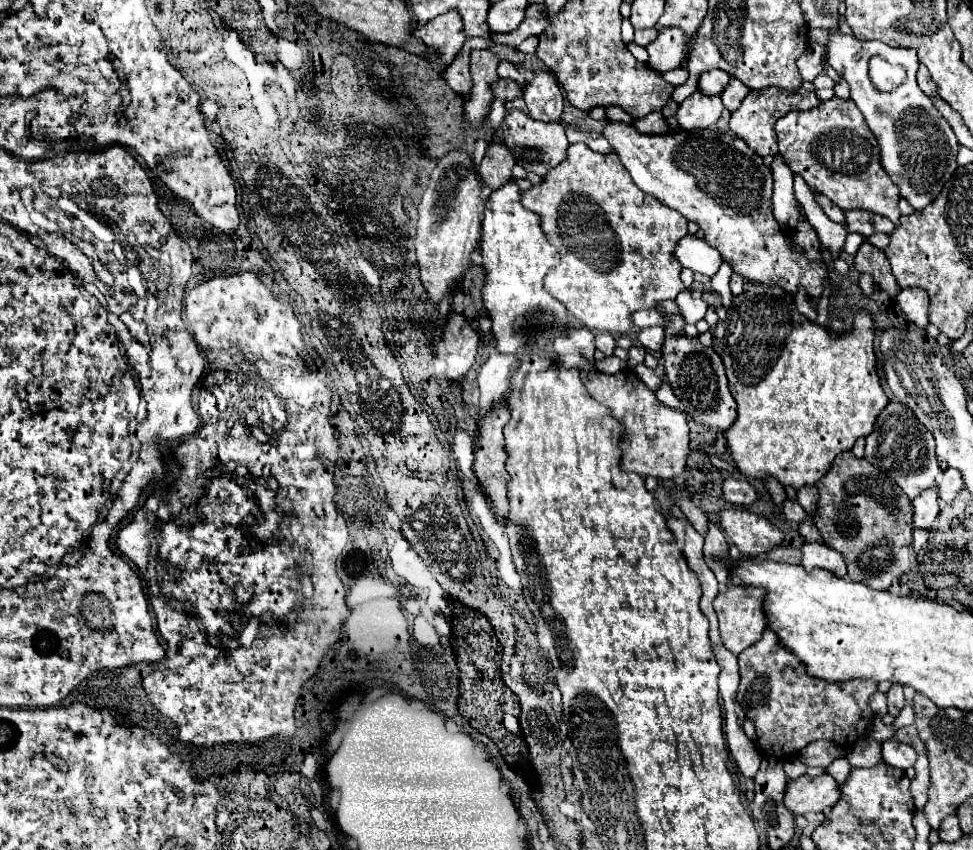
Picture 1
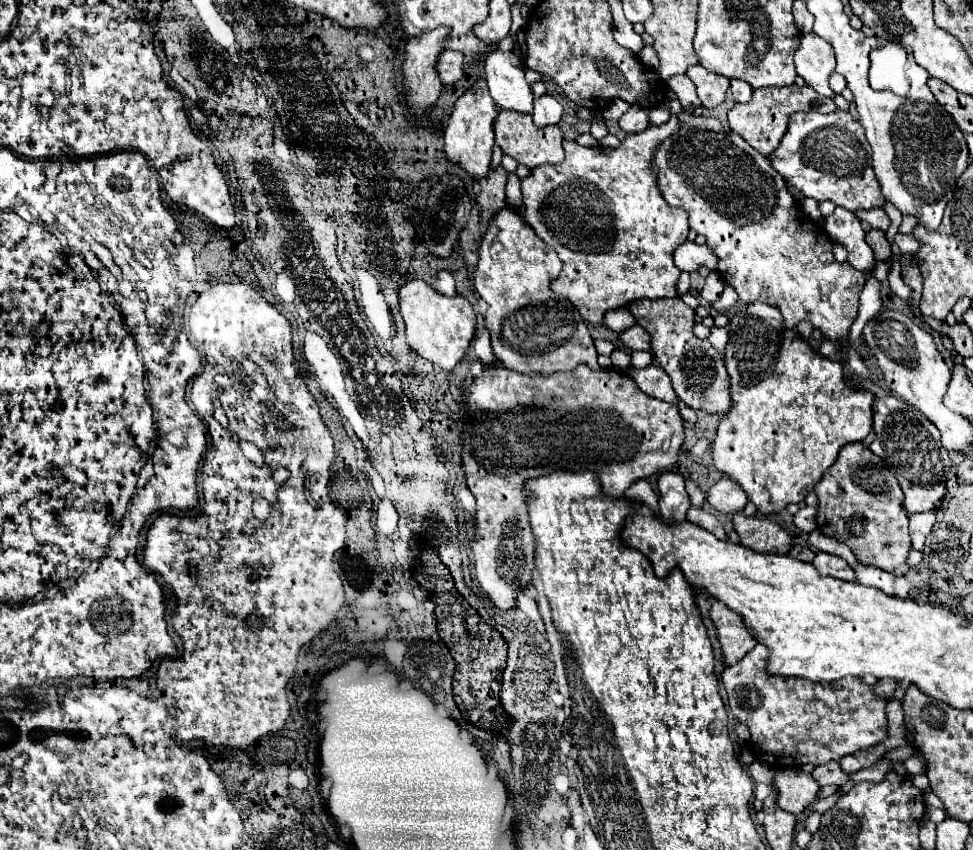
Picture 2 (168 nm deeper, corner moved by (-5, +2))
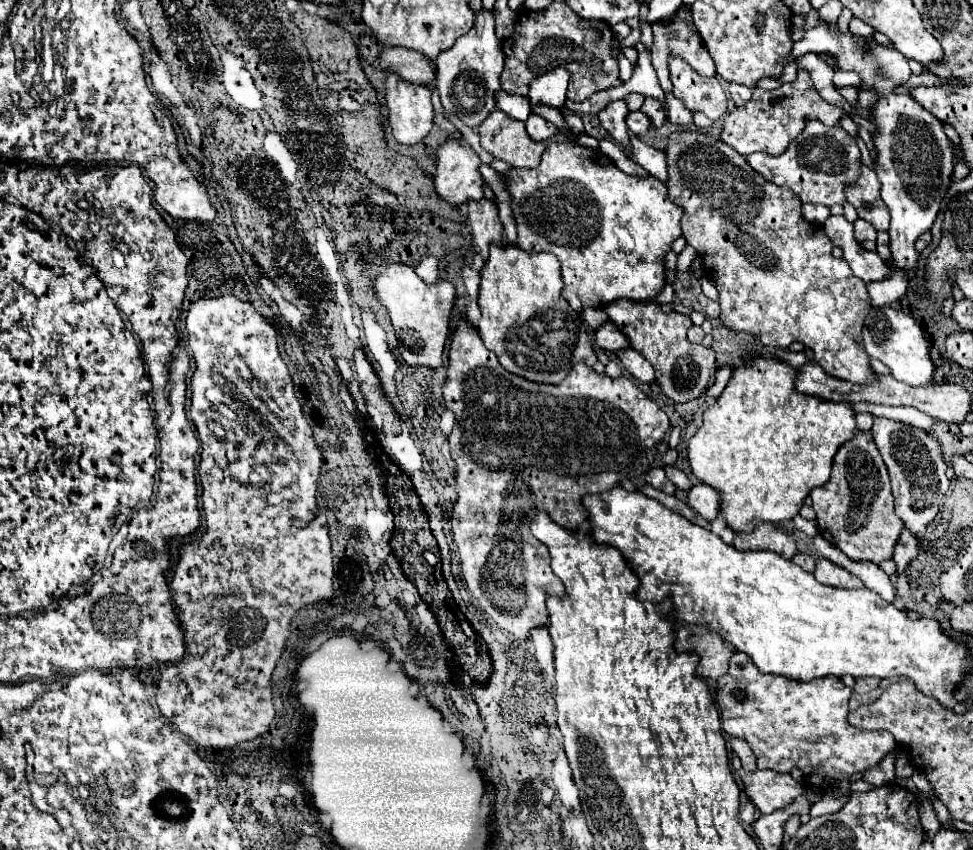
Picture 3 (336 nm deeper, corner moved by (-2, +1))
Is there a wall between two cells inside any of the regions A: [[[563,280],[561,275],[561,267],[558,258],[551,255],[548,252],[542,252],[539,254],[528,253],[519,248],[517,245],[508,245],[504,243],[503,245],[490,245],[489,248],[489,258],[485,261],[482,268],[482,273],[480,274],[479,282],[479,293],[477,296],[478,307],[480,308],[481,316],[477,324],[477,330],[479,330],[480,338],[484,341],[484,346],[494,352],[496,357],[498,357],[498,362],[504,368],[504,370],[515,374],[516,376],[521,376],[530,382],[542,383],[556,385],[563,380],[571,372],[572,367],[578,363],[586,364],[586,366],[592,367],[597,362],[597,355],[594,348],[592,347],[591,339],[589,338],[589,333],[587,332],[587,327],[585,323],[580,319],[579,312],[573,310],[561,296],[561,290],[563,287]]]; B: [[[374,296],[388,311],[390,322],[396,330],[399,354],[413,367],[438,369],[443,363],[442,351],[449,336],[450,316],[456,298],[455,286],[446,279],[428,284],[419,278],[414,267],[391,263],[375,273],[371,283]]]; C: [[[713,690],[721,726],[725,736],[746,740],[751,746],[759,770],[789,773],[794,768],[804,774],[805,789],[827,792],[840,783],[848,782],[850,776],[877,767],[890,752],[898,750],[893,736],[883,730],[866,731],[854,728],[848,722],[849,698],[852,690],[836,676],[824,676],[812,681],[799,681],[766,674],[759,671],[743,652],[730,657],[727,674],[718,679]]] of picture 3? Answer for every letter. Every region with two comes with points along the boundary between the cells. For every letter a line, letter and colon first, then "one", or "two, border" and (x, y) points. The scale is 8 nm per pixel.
A: one
B: one
C: one

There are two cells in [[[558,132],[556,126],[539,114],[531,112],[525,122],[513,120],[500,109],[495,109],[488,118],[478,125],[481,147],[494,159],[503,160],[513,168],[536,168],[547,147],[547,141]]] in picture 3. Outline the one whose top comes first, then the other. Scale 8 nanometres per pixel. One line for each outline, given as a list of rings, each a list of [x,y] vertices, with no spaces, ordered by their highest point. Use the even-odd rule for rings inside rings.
[[[495,109],[478,125],[481,147],[494,159],[503,160],[513,168],[536,168],[547,147],[547,141],[531,140],[525,122],[513,120]]]
[[[531,112],[530,117],[525,120],[525,128],[531,140],[538,141],[539,143],[551,141],[551,137],[558,132],[554,124],[534,112]]]

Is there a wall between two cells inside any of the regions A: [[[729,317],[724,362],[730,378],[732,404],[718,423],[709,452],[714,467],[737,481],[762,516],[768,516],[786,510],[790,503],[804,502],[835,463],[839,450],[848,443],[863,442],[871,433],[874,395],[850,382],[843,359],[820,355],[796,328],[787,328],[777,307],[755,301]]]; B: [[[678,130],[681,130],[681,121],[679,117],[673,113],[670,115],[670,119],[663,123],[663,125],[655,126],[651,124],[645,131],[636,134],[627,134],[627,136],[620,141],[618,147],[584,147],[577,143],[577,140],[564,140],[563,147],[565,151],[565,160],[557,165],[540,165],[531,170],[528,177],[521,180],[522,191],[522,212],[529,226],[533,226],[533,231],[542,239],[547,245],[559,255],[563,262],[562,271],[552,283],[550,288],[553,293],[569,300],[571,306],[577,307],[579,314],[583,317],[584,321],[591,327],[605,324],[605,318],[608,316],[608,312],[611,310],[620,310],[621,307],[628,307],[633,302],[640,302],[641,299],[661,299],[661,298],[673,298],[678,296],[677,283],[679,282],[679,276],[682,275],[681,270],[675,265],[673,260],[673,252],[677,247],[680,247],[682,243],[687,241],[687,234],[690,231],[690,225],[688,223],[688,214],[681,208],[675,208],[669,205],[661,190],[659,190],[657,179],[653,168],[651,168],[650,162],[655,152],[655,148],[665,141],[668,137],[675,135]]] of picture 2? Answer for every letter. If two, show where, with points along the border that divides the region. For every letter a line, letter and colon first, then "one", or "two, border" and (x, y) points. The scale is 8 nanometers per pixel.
A: one
B: one

